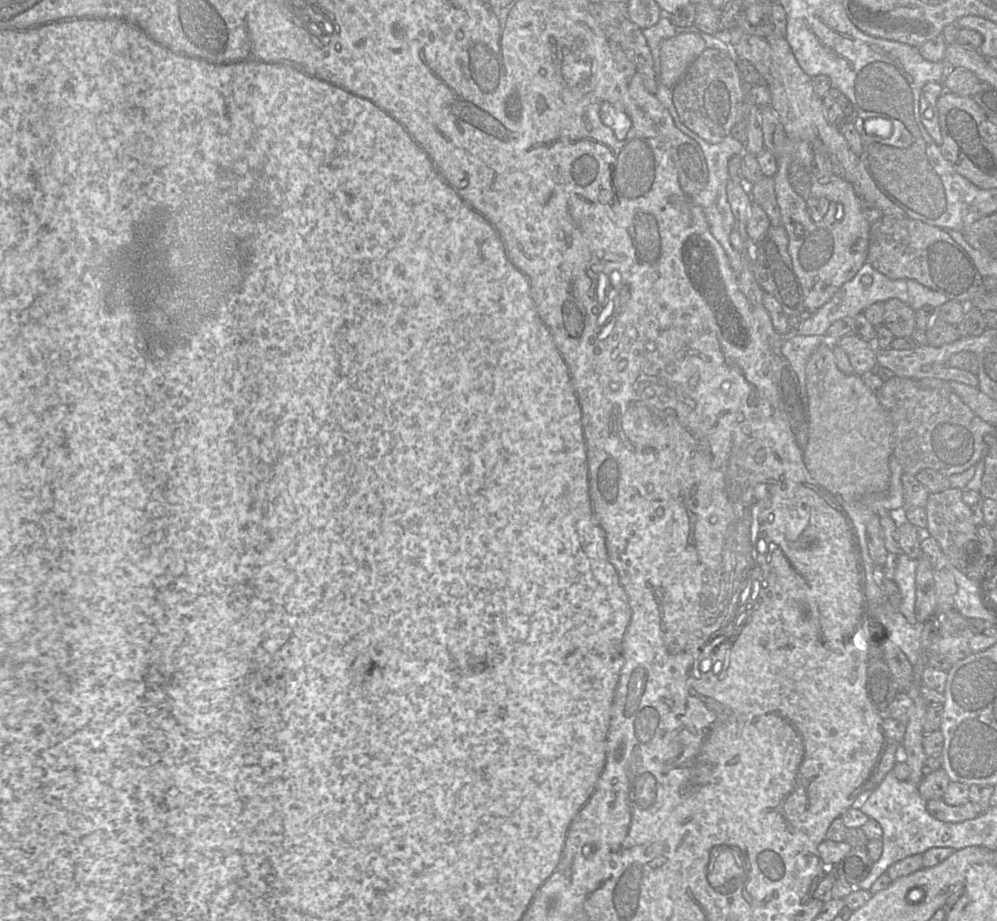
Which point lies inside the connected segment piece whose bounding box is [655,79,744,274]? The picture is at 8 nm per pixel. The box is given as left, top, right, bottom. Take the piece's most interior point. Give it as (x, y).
(713, 200)

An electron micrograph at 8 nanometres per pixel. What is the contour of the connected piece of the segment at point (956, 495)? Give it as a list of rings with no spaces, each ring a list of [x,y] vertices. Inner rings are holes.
[[[949,488],[942,492],[930,493],[925,506],[927,514],[927,527],[925,534],[932,536],[939,544],[942,552],[950,563],[965,573],[967,556],[974,556],[974,548],[979,549],[977,526],[973,523],[971,507],[962,499],[962,491],[957,488]]]

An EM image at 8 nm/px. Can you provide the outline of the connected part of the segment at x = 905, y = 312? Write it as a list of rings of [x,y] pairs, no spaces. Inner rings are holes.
[[[899,299],[887,300],[884,307],[883,324],[893,333],[894,338],[911,336],[916,330],[916,311]]]

